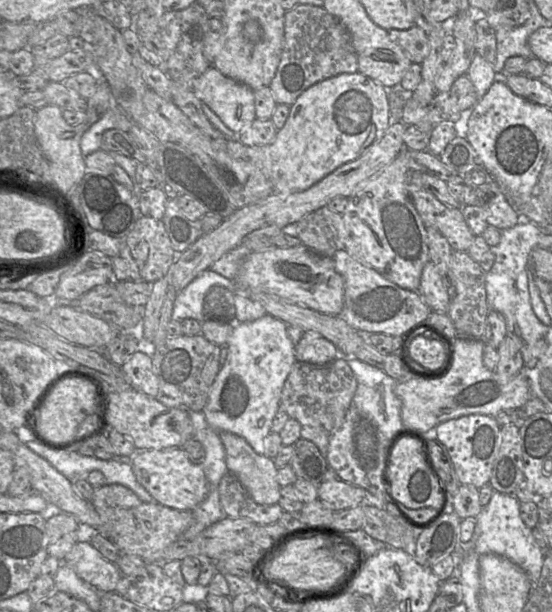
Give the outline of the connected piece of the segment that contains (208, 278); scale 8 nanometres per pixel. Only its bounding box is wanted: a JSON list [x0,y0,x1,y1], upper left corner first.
[172,269,238,323]

